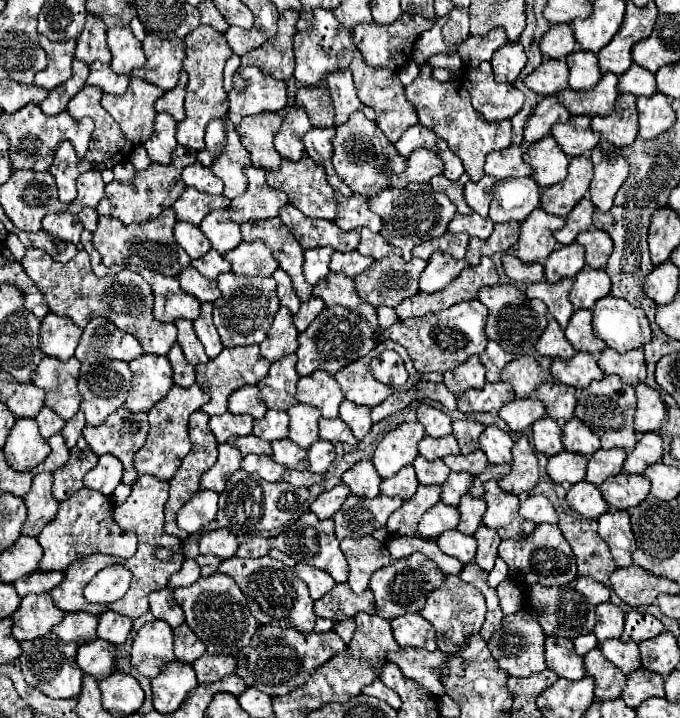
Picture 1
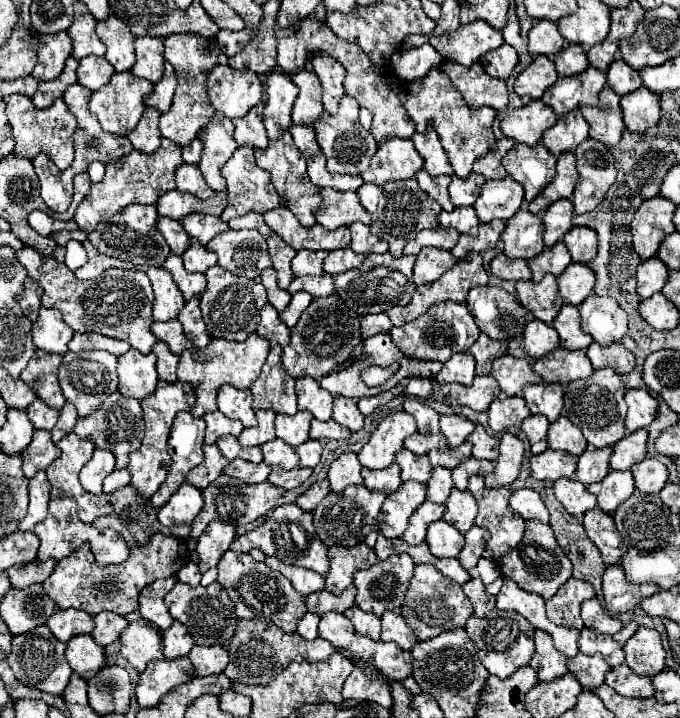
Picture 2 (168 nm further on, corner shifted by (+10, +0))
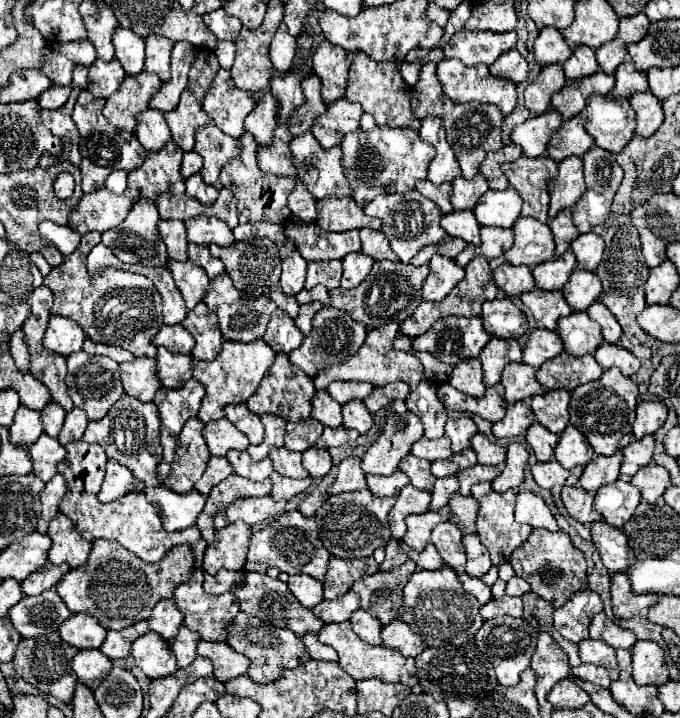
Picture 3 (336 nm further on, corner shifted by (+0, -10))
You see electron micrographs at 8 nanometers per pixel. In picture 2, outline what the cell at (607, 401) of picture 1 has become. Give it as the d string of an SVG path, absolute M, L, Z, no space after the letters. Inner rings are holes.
M602 368L602 370L594 370L590 378L570 382L564 390L564 416L582 430L590 446L594 448L614 446L626 434L624 428L626 402L624 402L622 376L616 374L612 368Z

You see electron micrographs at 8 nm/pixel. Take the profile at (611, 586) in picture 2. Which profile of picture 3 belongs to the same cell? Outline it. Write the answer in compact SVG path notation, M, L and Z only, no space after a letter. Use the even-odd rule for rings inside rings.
M620 572L612 576L610 592L616 618L634 618L638 614L644 614L650 606L658 602L656 594L634 594L628 576Z

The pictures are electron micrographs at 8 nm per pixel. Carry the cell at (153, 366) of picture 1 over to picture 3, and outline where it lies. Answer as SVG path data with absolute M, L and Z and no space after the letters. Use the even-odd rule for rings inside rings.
M134 358L132 362L120 364L124 392L140 402L152 402L154 394L162 388L162 382L156 374L156 360L152 358Z

